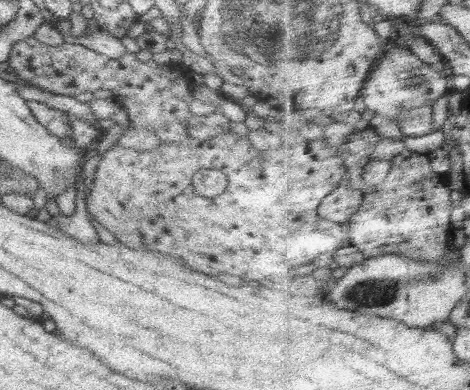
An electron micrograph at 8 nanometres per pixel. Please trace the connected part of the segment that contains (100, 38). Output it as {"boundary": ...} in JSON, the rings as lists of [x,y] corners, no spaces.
{"boundary":[[[99,29],[93,33],[85,33],[81,36],[72,36],[72,34],[63,34],[65,43],[79,44],[101,55],[106,55],[110,59],[120,59],[124,53],[127,53],[125,46],[120,38],[114,37],[106,30]]]}

